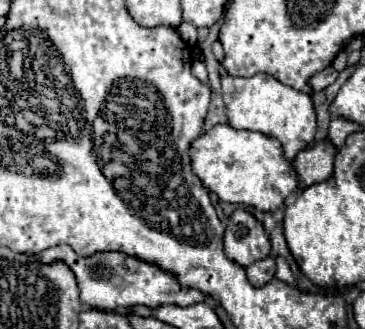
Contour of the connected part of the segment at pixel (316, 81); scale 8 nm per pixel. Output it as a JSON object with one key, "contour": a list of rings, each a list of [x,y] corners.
{"contour":[[[328,66],[328,68],[324,68],[322,72],[318,72],[314,78],[312,78],[312,88],[318,92],[318,90],[324,90],[326,86],[330,86],[334,80],[338,78],[338,72],[332,68],[332,66]]]}

